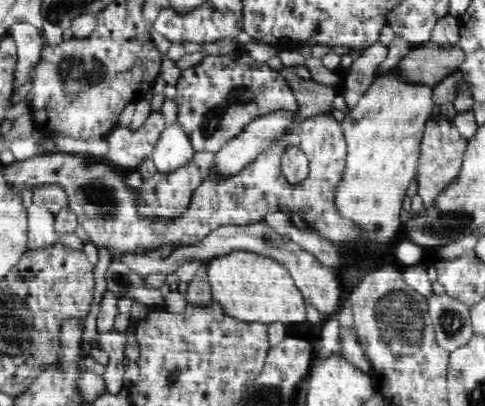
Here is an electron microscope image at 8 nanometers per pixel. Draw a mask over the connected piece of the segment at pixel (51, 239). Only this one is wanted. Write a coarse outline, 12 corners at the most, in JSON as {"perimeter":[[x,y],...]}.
{"perimeter":[[30,205],[28,248],[57,244],[82,251],[84,242],[75,233],[59,235],[55,214]]}

